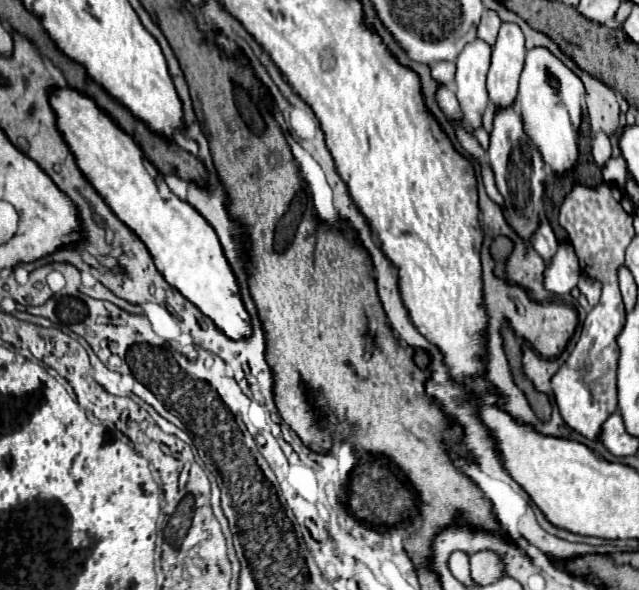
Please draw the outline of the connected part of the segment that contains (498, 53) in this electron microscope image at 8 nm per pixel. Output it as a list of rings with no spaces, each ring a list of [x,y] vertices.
[[[502,23],[488,71],[488,95],[496,107],[506,107],[518,93],[518,77],[524,67],[524,33],[516,23]]]

